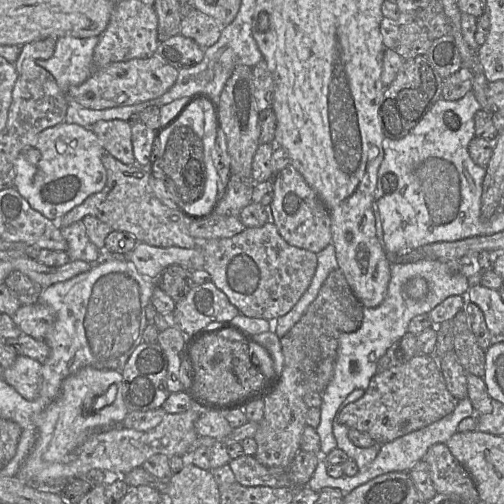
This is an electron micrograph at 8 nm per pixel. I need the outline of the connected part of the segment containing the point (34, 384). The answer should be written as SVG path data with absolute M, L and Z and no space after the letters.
M18 355L15 362L2 372L4 380L22 397L33 401L41 386L42 364L30 357Z

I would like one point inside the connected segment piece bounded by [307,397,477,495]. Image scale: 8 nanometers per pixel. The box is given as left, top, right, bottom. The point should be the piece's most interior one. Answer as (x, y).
(400, 455)

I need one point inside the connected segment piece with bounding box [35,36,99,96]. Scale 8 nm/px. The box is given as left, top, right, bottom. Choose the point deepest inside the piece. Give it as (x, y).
(71, 64)

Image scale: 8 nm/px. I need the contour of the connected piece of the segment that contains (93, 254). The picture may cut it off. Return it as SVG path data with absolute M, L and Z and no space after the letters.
M82 221L75 222L67 227L60 227L60 230L68 244L66 253L70 261L82 260L98 263L102 260L102 251L90 241Z

